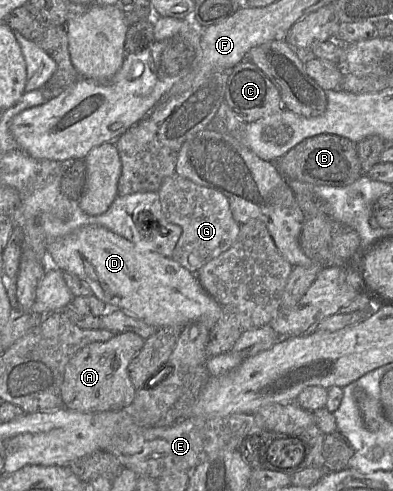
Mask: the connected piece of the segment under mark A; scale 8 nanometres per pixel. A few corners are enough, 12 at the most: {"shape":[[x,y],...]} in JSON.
{"shape":[[114,334],[66,365],[64,407],[128,410],[145,340]]}

